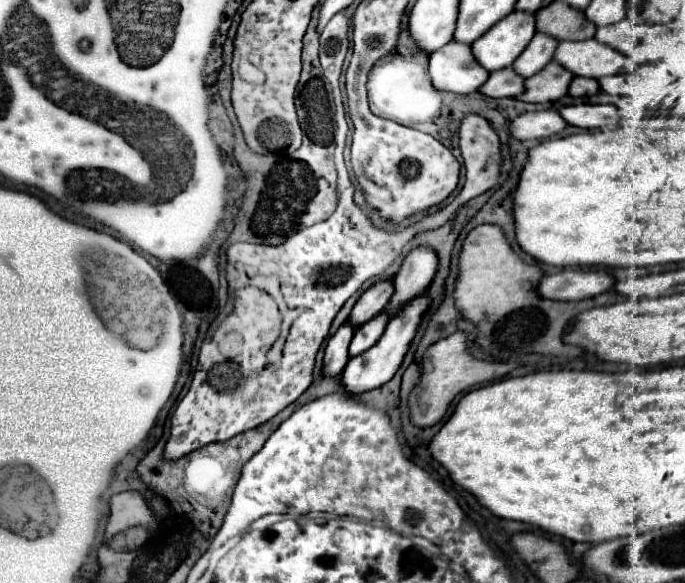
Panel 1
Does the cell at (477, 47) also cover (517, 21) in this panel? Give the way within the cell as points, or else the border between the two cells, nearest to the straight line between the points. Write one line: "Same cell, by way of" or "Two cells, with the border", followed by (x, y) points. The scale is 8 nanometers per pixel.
Same cell, by way of (497, 33)

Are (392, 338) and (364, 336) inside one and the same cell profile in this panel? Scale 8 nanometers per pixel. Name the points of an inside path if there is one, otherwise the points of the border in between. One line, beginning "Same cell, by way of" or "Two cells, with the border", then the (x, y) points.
Two cells, with the border (350, 358), (358, 357), (361, 353), (367, 352), (367, 349), (373, 347), (385, 332), (389, 319)

